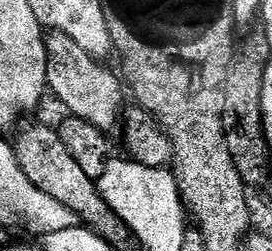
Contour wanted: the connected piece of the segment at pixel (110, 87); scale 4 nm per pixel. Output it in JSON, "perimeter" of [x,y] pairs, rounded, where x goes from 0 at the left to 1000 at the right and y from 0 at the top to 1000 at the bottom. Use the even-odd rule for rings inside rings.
{"perimeter":[[[195,127],[165,139],[169,155],[169,339],[180,371],[202,375],[254,450],[294,478],[324,478],[353,510],[382,526],[430,506],[441,486],[441,458],[452,450],[449,359],[456,375],[456,327],[430,291],[386,279],[364,235],[324,223],[279,159],[254,155],[232,135]]]}

